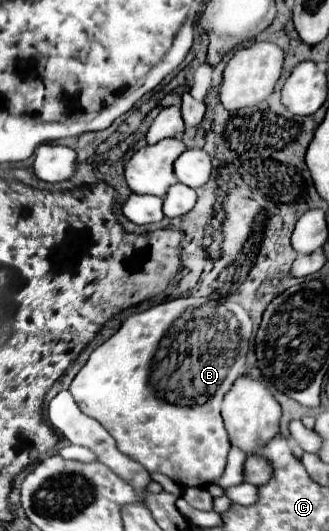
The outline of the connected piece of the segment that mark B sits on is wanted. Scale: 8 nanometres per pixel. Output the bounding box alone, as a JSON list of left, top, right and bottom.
[70,296,252,488]

